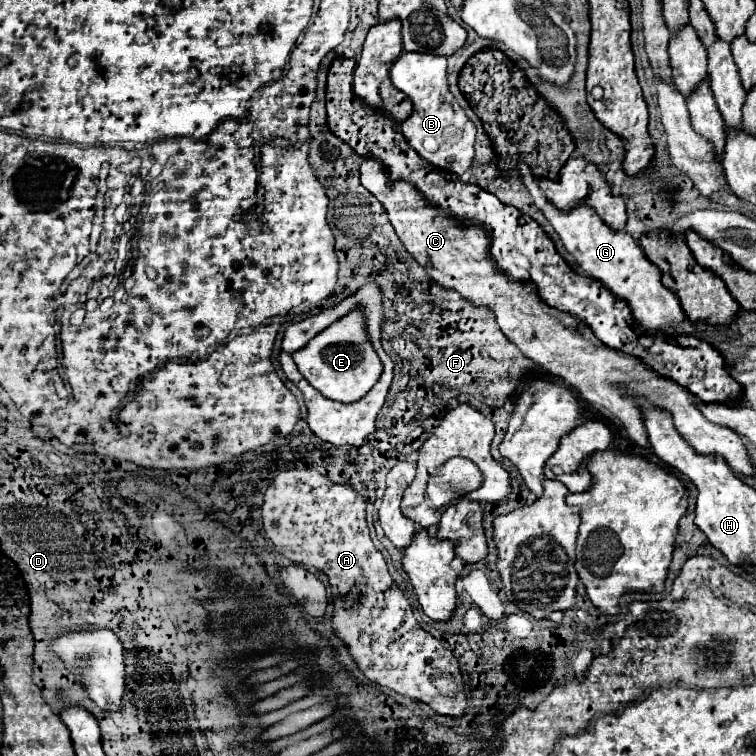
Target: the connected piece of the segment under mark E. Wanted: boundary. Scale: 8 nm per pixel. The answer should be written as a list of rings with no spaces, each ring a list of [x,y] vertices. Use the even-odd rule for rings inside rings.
[[[360,310],[334,322],[324,334],[318,334],[308,342],[308,346],[292,354],[300,374],[328,400],[336,402],[356,402],[368,394],[368,390],[380,378],[380,358],[372,350],[372,344],[364,336],[364,316]]]

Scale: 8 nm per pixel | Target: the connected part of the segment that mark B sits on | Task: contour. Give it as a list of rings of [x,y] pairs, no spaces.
[[[404,52],[390,68],[392,84],[414,104],[414,112],[400,124],[408,144],[430,164],[462,176],[474,160],[476,126],[452,96],[446,80],[446,58]]]

